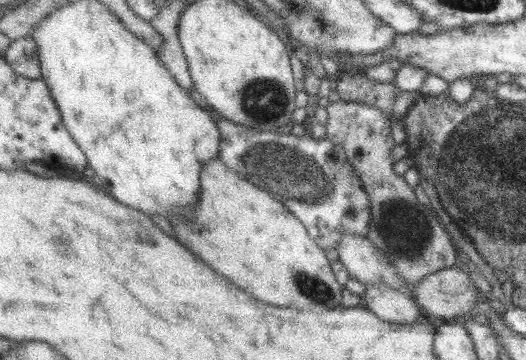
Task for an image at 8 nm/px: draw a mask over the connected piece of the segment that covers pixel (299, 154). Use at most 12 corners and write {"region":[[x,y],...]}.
{"region":[[225,118],[220,157],[323,250],[368,238],[346,148]]}

